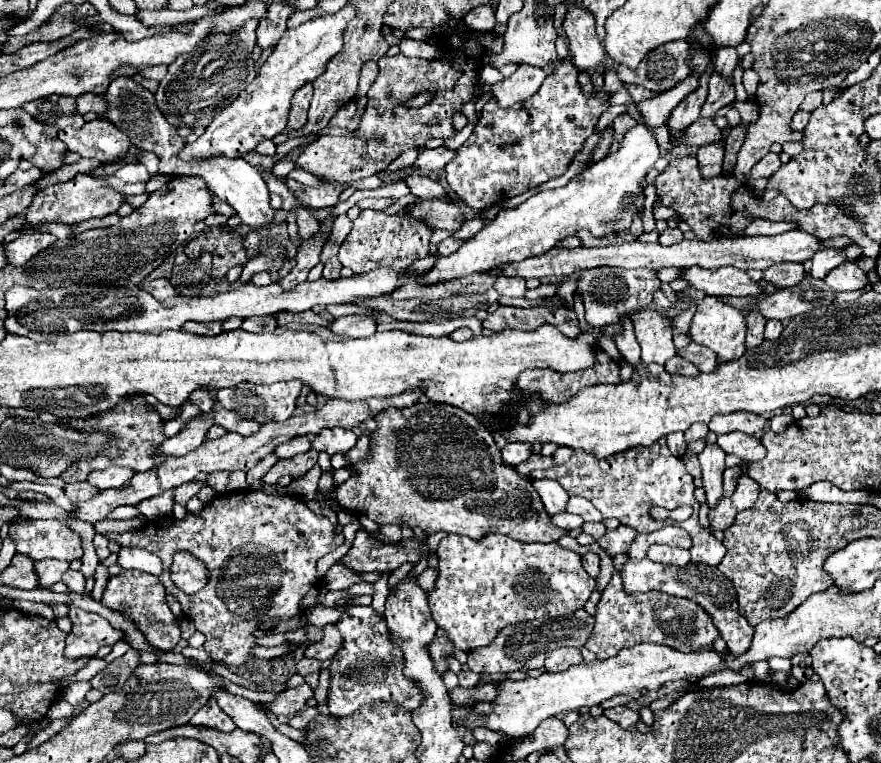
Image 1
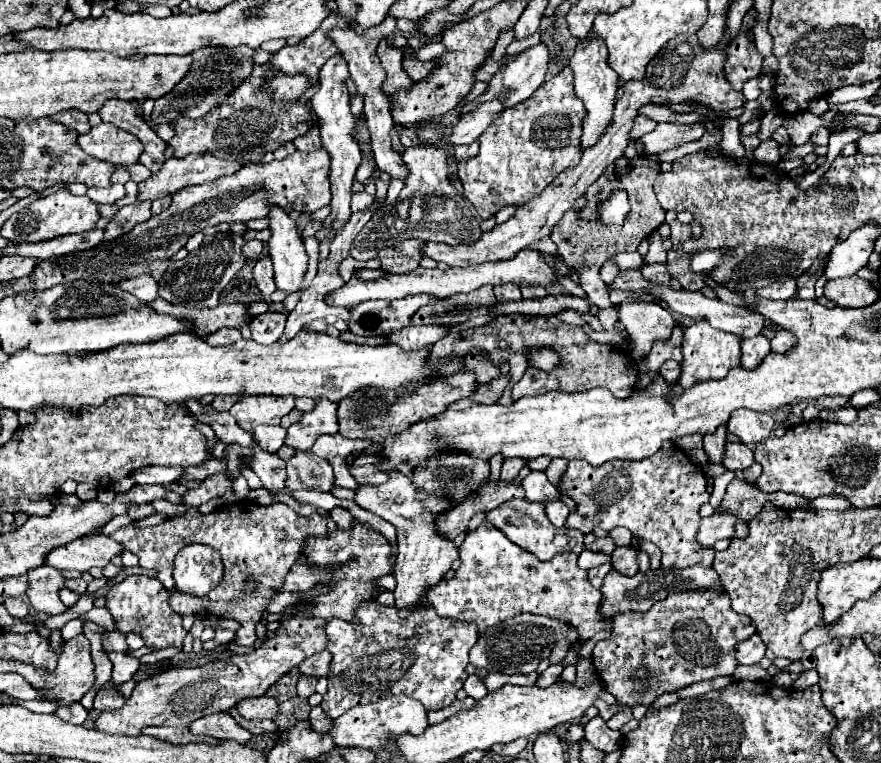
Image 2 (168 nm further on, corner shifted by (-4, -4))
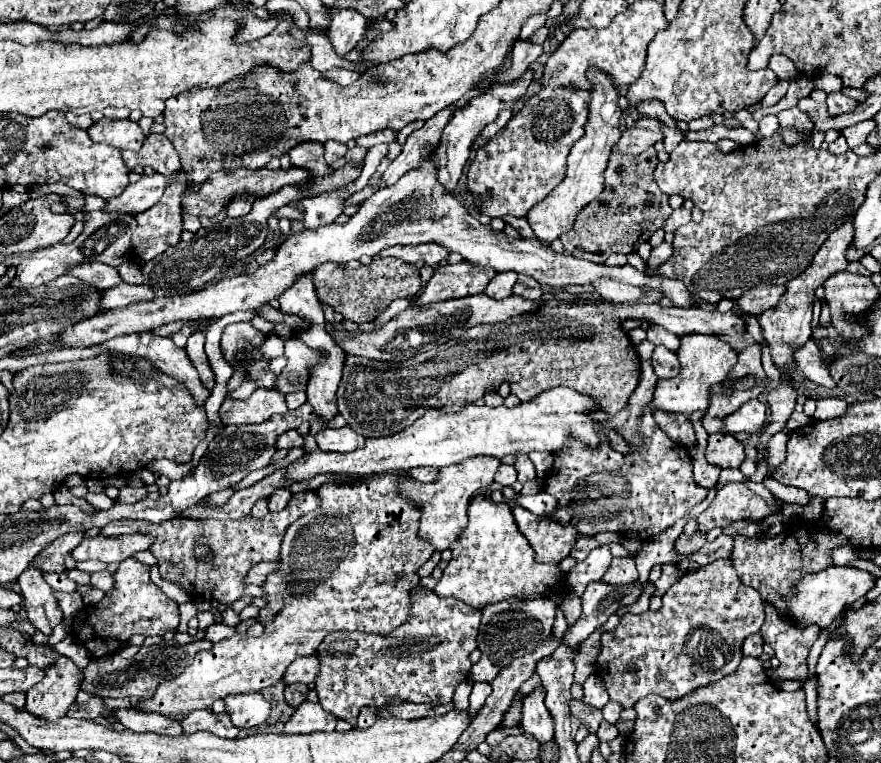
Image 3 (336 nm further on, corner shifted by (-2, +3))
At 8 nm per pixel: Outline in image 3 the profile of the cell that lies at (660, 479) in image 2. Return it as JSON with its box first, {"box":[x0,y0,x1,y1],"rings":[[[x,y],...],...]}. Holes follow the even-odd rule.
{"box":[544,361,708,541],"rings":[[[642,361],[642,377],[636,387],[636,391],[630,395],[630,417],[622,426],[616,428],[616,431],[629,441],[635,438],[643,438],[647,441],[647,446],[642,451],[634,451],[630,455],[622,455],[606,443],[598,447],[598,451],[582,451],[582,447],[566,447],[566,451],[554,453],[554,467],[552,473],[548,475],[544,487],[546,491],[556,497],[558,509],[550,515],[562,525],[576,525],[580,535],[596,535],[600,531],[614,531],[620,535],[640,535],[640,541],[656,537],[670,529],[678,519],[684,519],[694,505],[698,505],[706,495],[708,489],[700,487],[694,477],[692,477],[692,457],[688,455],[688,449],[674,443],[652,417],[652,411],[649,403],[653,399],[654,387],[658,383],[658,377],[652,369],[650,361]]]}

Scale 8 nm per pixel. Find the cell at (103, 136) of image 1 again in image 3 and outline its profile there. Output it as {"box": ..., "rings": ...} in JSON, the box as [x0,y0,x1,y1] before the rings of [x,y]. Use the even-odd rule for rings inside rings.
{"box":[88,119,144,151],"rings":[[[100,119],[92,123],[88,129],[88,135],[92,141],[112,145],[120,151],[130,149],[130,151],[140,151],[142,141],[144,141],[144,131],[140,129],[138,123],[124,119],[124,121],[110,121],[110,119]]]}

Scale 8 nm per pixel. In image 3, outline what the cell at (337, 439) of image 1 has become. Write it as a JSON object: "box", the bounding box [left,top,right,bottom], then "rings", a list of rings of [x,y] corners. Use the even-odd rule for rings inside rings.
{"box":[314,427,364,451],"rings":[[[324,427],[314,437],[322,451],[354,451],[364,445],[364,437],[354,433],[350,427],[340,427],[340,429]]]}

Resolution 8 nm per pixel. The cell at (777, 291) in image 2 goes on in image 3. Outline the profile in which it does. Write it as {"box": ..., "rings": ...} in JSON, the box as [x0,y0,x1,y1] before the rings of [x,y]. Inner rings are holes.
{"box":[736,283,786,315],"rings":[[[764,283],[760,287],[752,287],[750,291],[746,291],[736,303],[742,311],[746,311],[750,315],[762,315],[766,309],[770,309],[778,303],[778,299],[782,297],[784,291],[786,291],[784,285]]]}

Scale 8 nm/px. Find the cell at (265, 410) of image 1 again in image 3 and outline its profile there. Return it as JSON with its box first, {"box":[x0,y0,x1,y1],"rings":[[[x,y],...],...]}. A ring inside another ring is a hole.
{"box":[220,389,286,425],"rings":[[[256,389],[248,399],[226,399],[220,409],[224,425],[248,425],[262,423],[274,413],[286,413],[286,399],[274,389]]]}

